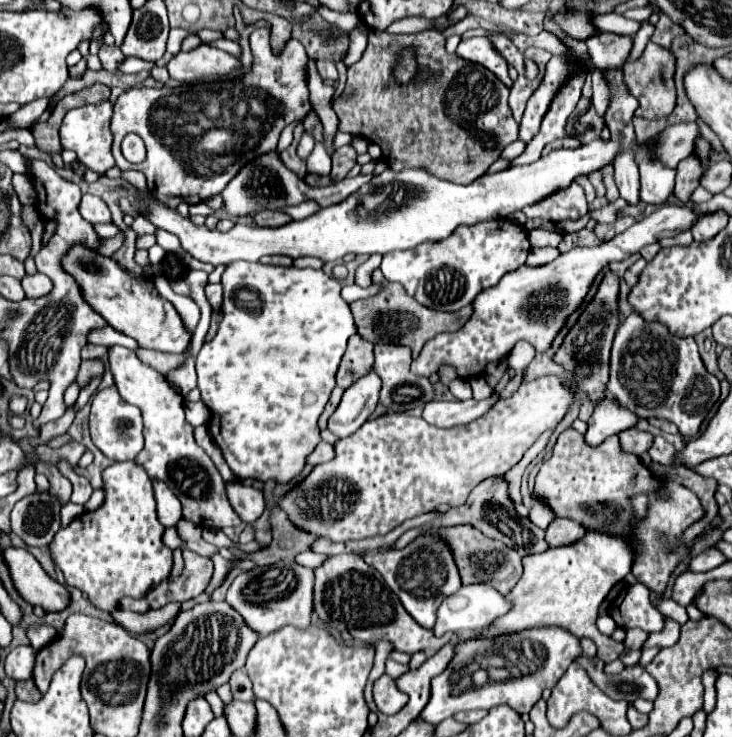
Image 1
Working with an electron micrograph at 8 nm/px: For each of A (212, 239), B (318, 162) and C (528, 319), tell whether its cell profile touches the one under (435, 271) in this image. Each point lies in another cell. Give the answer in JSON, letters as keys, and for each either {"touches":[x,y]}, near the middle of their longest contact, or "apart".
{"A":{"touches":[447,236]},"B":"apart","C":{"touches":[496,284]}}

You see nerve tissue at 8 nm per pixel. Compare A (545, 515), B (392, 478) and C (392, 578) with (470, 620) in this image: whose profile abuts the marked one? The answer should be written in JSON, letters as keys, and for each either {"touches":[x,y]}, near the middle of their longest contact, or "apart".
{"A":"apart","B":"apart","C":{"touches":[440,604]}}

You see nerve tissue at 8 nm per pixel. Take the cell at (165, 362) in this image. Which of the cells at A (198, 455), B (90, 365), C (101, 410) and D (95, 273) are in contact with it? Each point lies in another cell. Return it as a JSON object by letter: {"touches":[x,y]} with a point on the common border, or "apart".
{"A":{"touches":[147,364]},"B":"apart","C":"apart","D":{"touches":[160,351]}}

